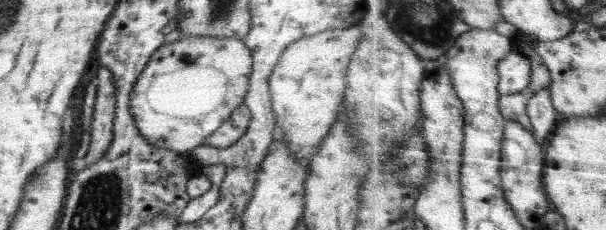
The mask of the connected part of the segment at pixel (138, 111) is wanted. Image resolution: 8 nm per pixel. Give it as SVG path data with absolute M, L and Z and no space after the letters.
M182 37L178 41L162 45L146 63L144 70L140 73L140 76L136 79L135 85L132 86L132 93L130 93L130 112L134 119L136 128L140 131L140 134L148 141L149 145L156 147L162 152L164 149L173 150L177 153L189 152L197 146L204 145L207 138L218 130L225 120L230 118L230 115L240 105L244 104L246 94L249 90L249 80L251 77L253 65L253 58L251 50L245 45L244 41L237 38L216 38L216 37Z

